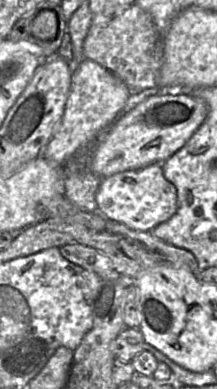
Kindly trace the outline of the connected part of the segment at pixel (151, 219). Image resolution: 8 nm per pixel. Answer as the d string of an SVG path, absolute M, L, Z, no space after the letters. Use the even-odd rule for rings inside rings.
M154 163L137 170L127 170L104 177L96 193L98 212L138 231L152 231L169 220L177 211L177 189L164 176L162 163Z

